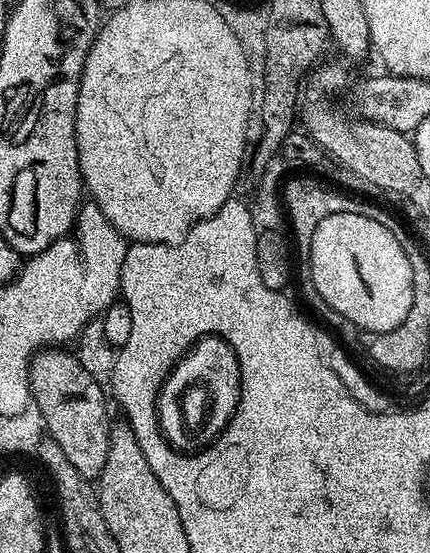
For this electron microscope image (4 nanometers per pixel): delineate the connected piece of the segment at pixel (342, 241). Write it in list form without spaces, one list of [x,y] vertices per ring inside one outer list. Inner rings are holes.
[[[352,213],[328,215],[320,220],[320,225],[312,235],[308,262],[311,269],[309,284],[314,285],[319,293],[317,296],[328,303],[328,307],[340,311],[340,315],[344,315],[344,319],[351,321],[359,330],[367,329],[375,335],[391,333],[400,327],[400,323],[404,323],[414,305],[412,263],[408,263],[408,255],[404,255],[400,239],[392,235],[383,222]]]

